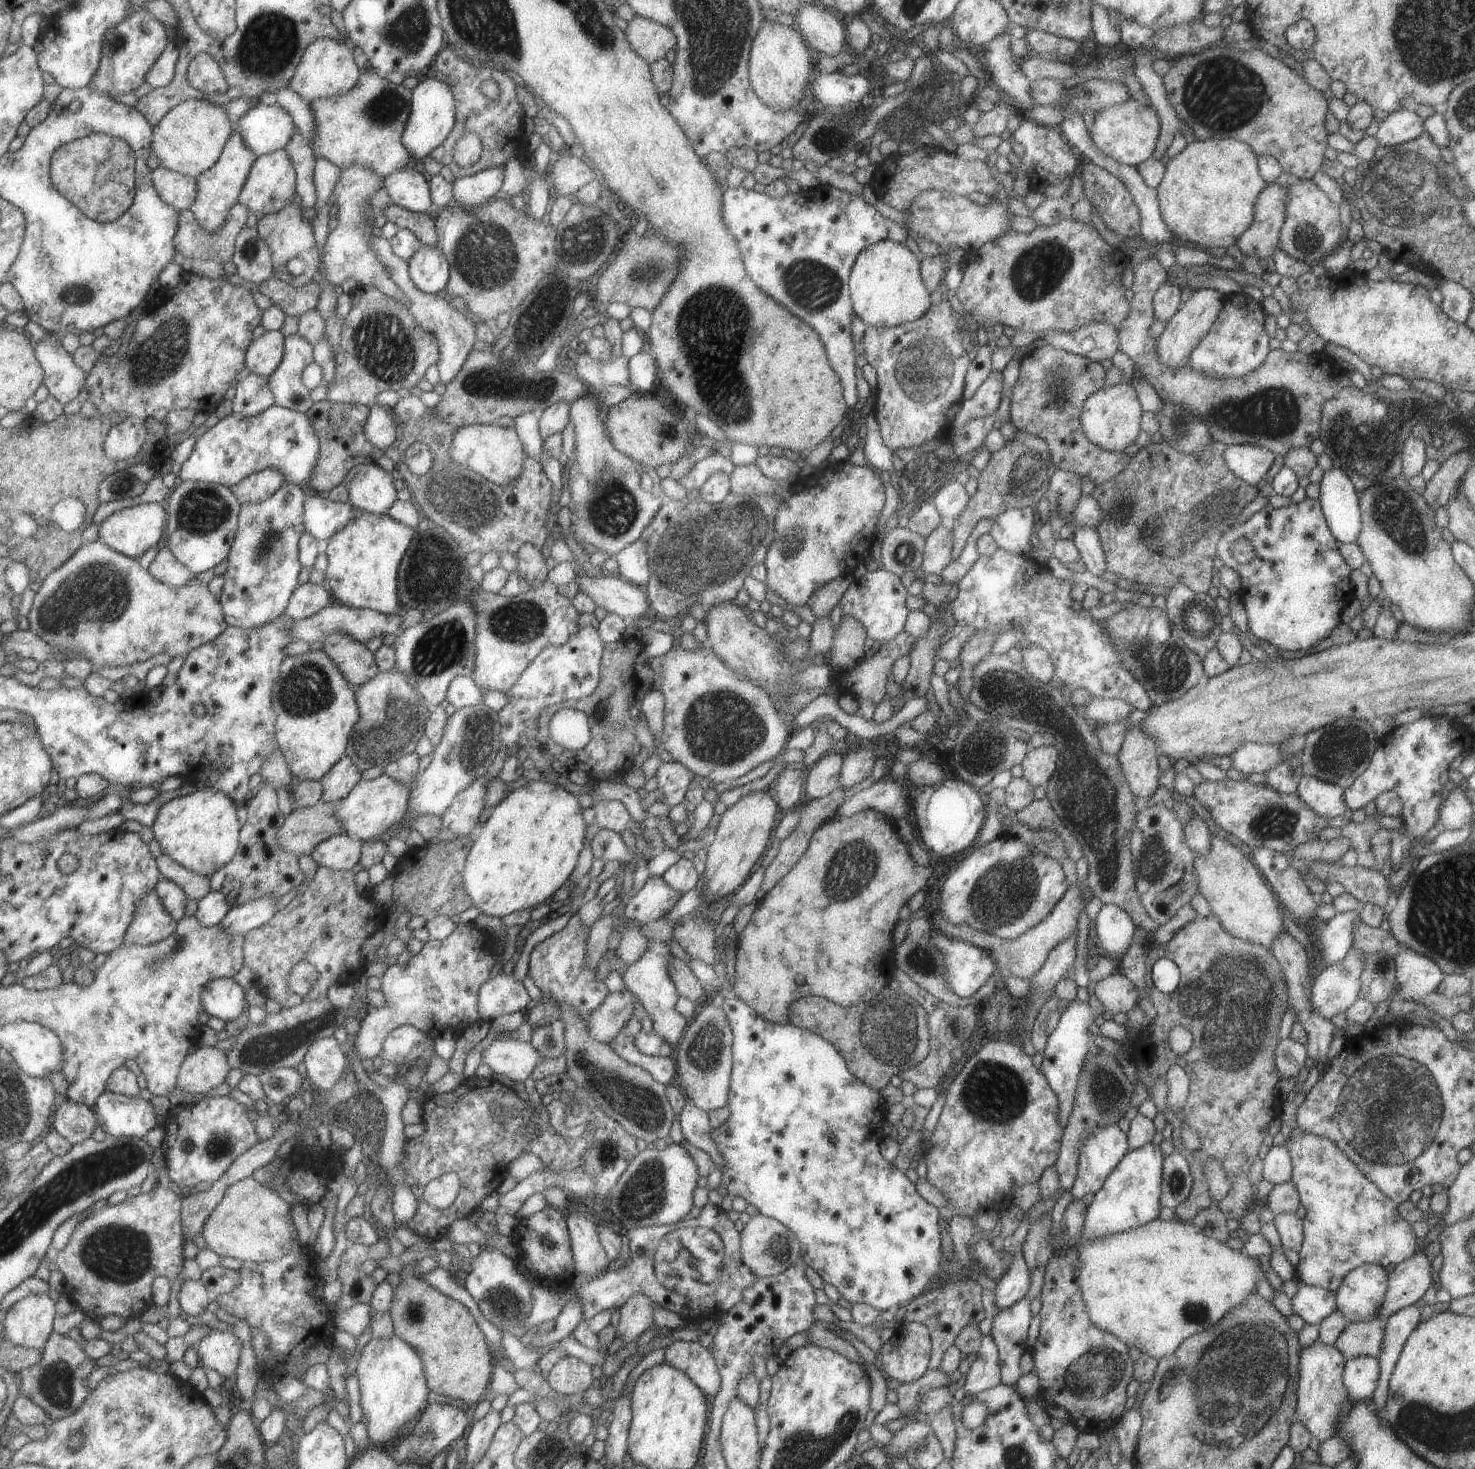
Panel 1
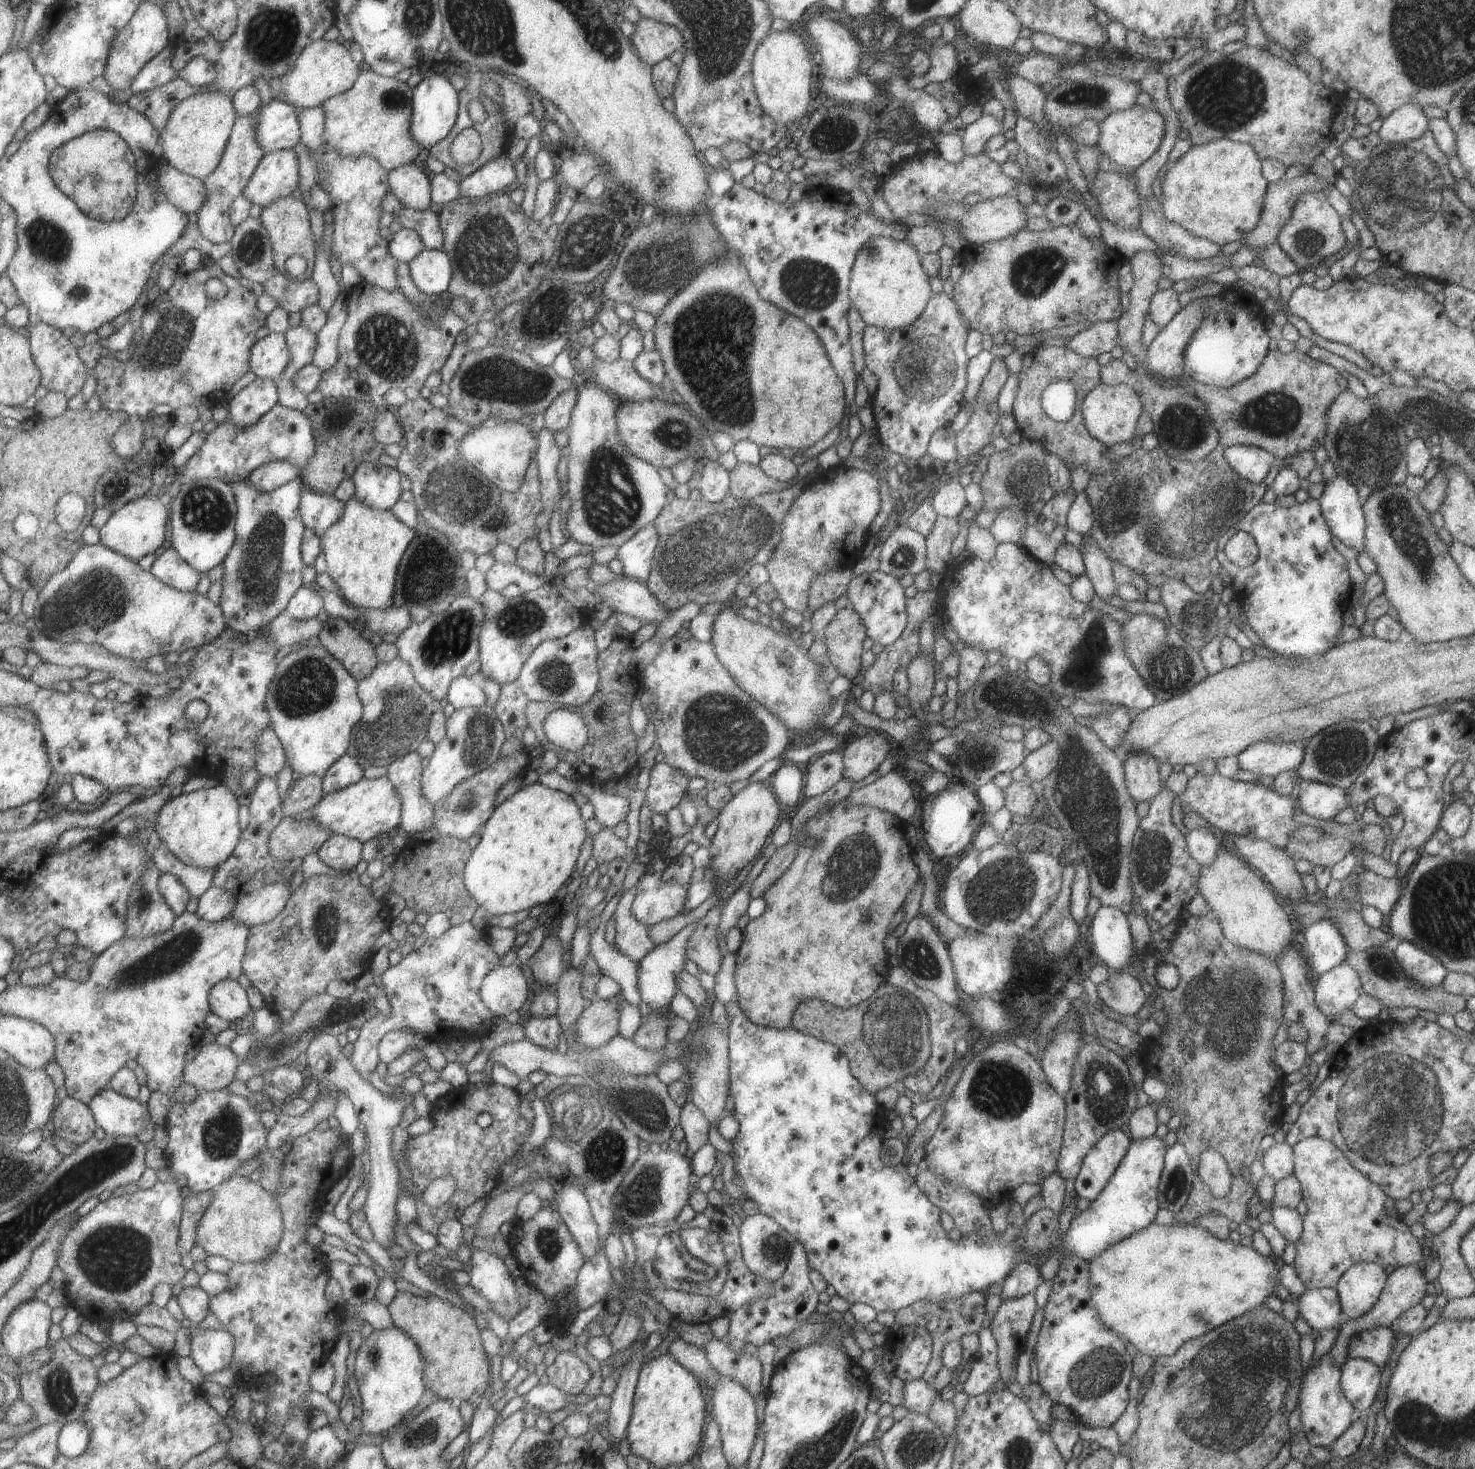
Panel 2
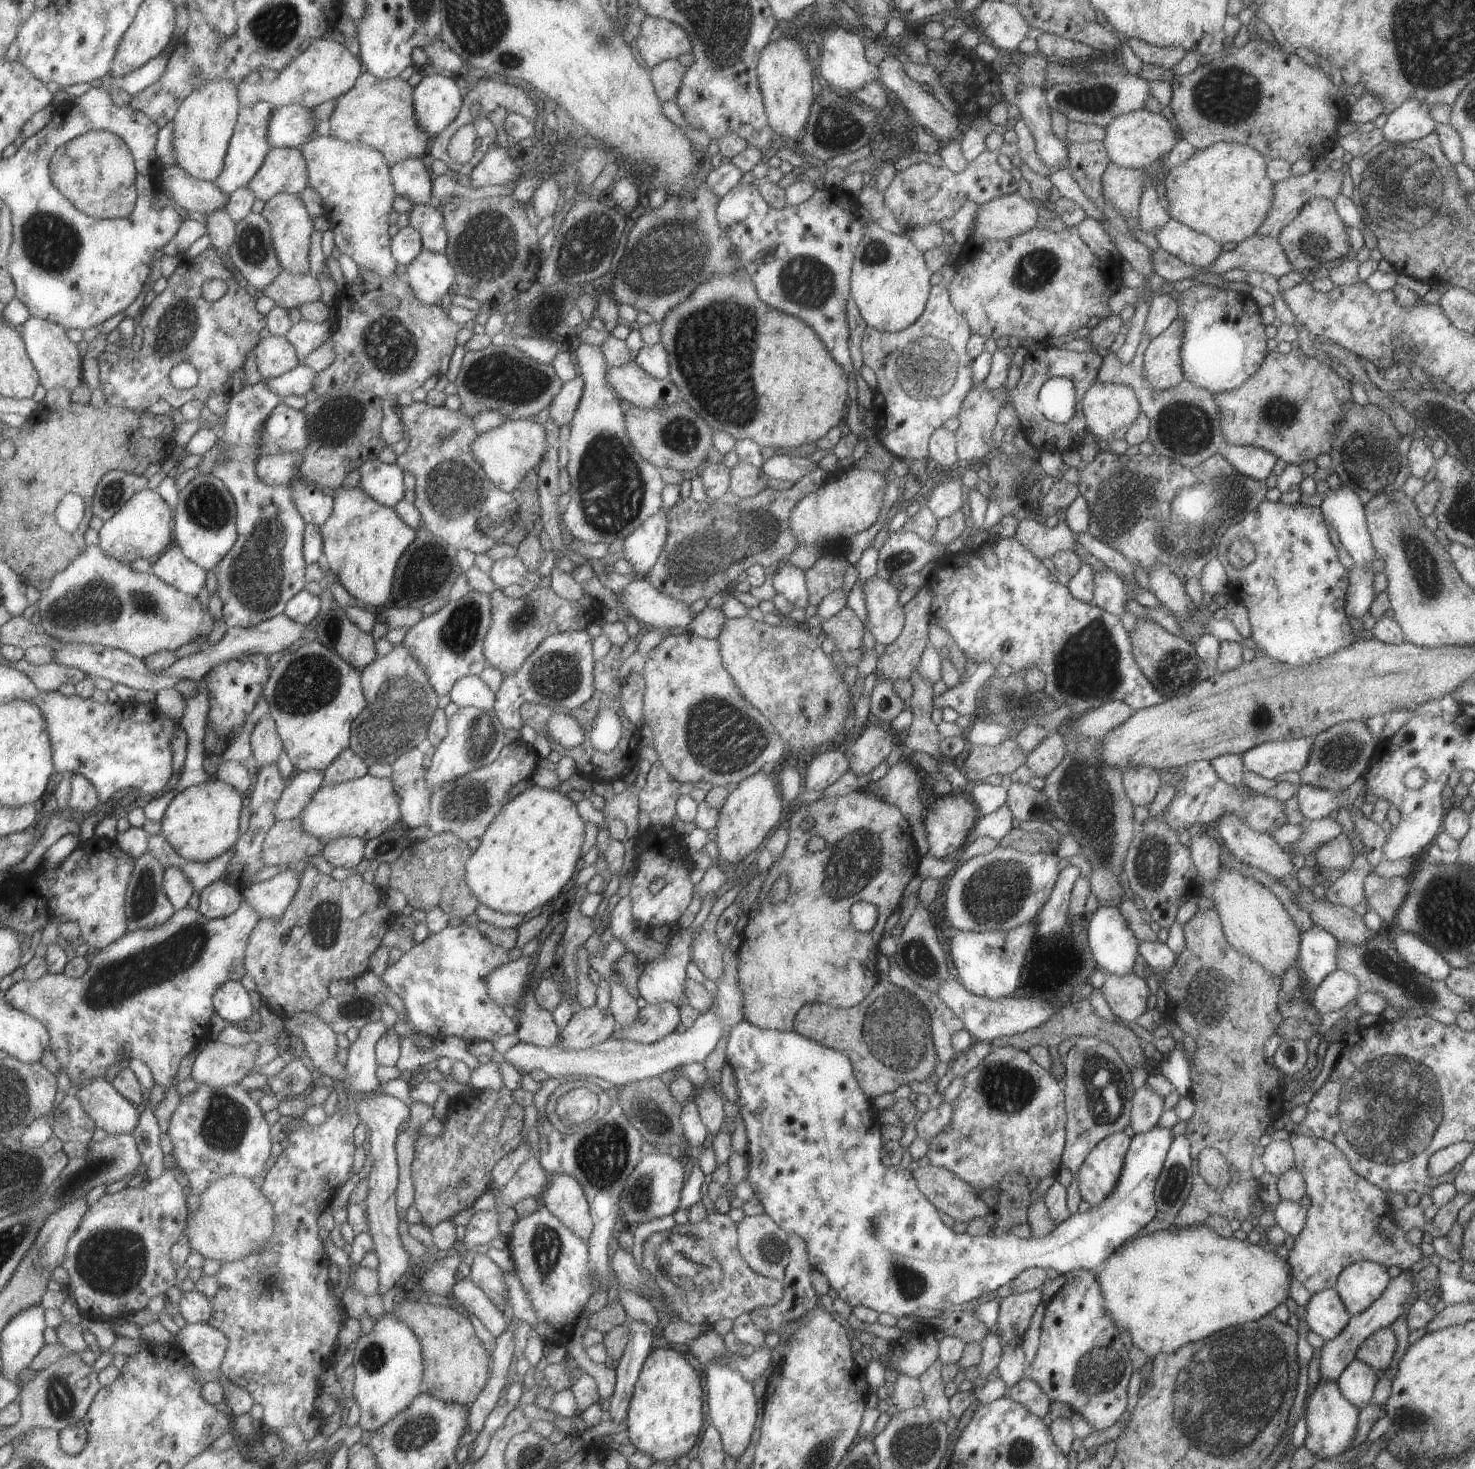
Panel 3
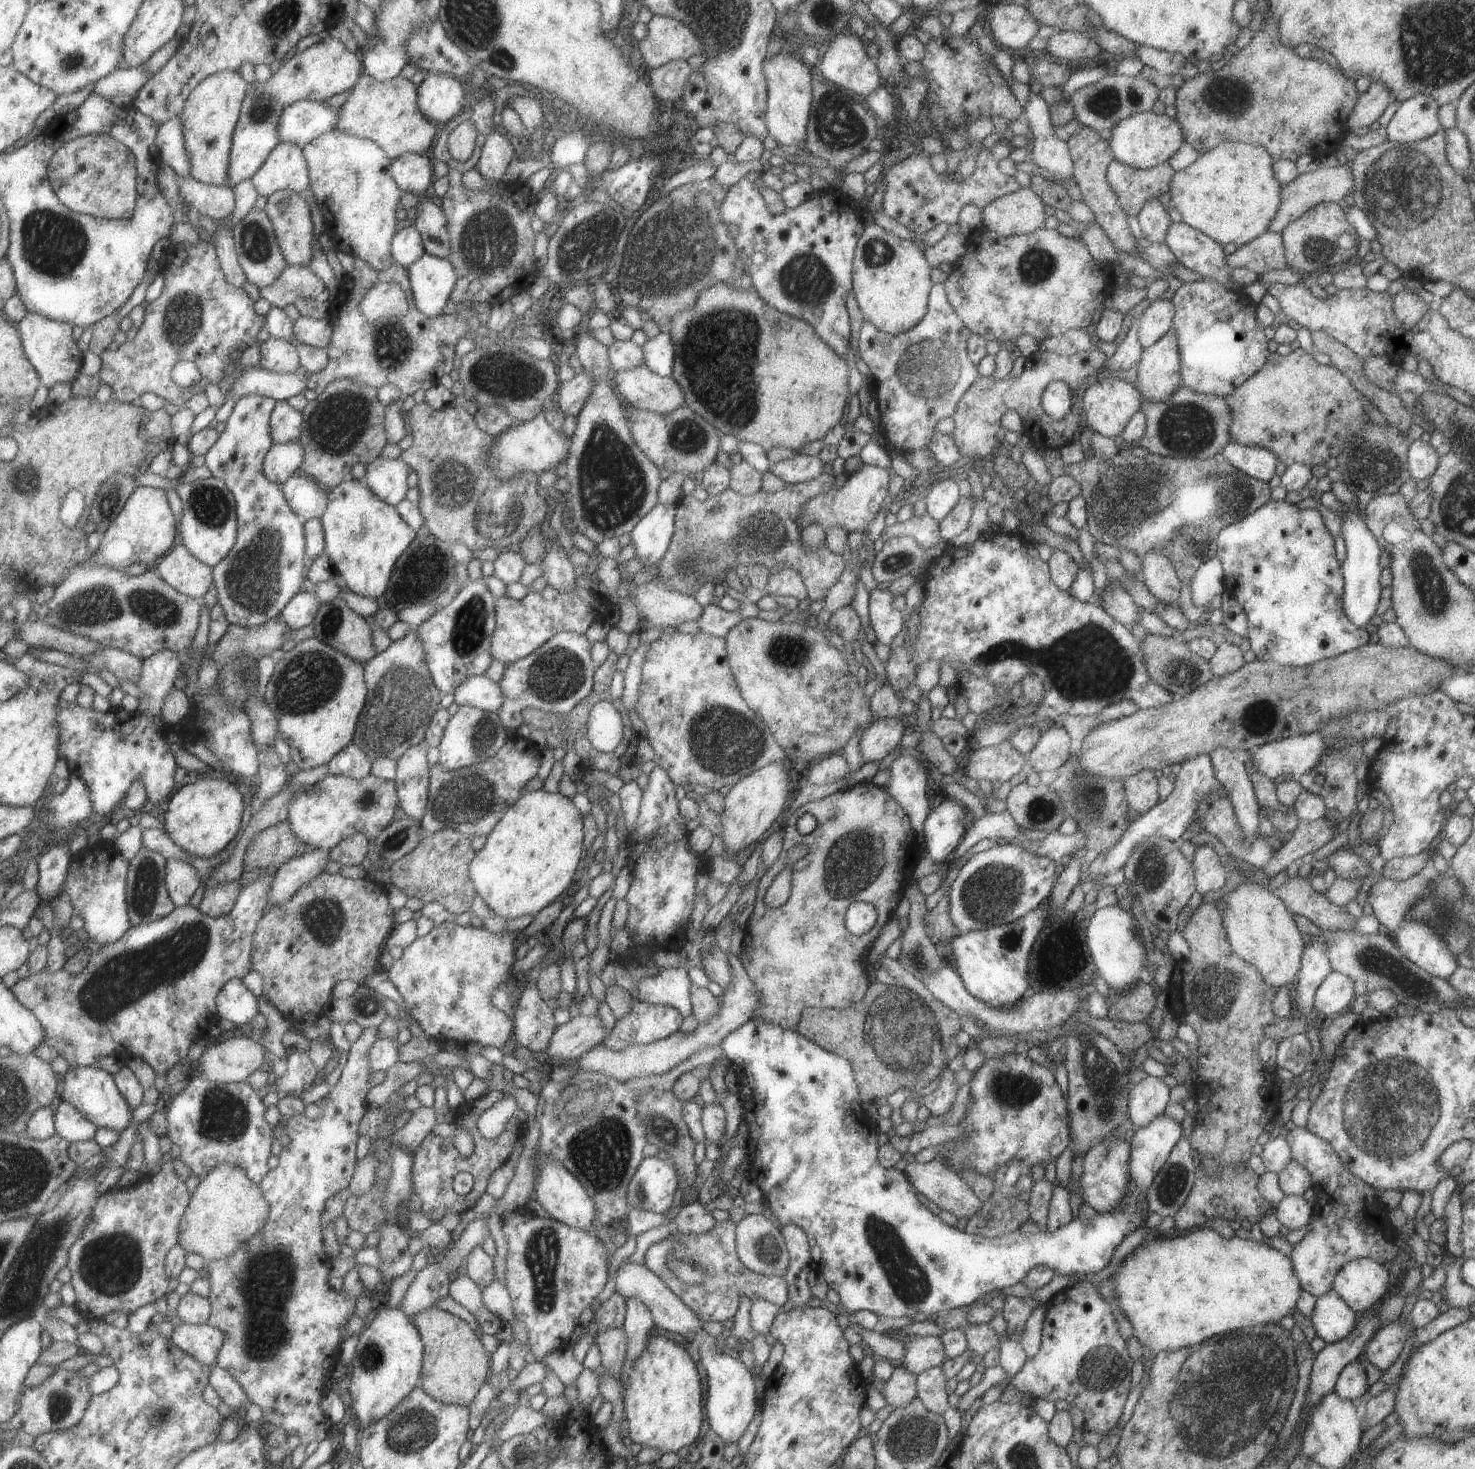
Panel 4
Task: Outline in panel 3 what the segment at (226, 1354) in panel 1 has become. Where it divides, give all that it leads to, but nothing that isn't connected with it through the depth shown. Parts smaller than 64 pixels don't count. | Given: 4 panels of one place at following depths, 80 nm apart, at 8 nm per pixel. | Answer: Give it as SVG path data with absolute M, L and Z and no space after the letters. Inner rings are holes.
M188 1323L179 1330L175 1344L199 1372L212 1373L222 1368L230 1340L225 1332L211 1324Z

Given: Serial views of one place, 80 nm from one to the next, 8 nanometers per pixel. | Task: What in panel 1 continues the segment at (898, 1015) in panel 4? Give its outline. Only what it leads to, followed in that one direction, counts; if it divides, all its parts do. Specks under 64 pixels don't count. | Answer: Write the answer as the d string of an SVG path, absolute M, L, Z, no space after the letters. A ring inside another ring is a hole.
M885 986L885 990L881 990L879 994L871 998L871 1002L862 1002L848 1007L827 1002L825 998L800 996L796 1001L790 1002L788 1020L792 1025L814 1032L830 1042L843 1057L850 1073L877 1090L887 1085L889 1078L899 1071L919 1064L927 1056L929 1050L928 1026L923 1007L905 993L893 991L889 986Z

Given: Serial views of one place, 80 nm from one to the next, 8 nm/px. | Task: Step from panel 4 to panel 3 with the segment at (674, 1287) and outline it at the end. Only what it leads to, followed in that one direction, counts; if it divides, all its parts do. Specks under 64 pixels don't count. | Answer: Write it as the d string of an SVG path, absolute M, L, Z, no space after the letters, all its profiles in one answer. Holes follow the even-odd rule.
M709 1211L703 1220L684 1226L674 1226L667 1232L652 1232L642 1244L642 1266L650 1272L664 1300L683 1322L713 1325L722 1318L734 1319L761 1305L774 1305L782 1295L782 1284L777 1279L758 1275L747 1266L737 1248L736 1224L727 1214Z

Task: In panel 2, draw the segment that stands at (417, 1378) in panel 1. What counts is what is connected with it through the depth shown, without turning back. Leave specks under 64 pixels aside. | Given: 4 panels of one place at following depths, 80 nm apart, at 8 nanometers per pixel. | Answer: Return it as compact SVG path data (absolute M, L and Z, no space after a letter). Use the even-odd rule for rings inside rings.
M393 1327L374 1332L362 1341L354 1362L355 1378L362 1398L362 1432L380 1434L397 1427L421 1402L427 1392L424 1374L427 1362L415 1339Z

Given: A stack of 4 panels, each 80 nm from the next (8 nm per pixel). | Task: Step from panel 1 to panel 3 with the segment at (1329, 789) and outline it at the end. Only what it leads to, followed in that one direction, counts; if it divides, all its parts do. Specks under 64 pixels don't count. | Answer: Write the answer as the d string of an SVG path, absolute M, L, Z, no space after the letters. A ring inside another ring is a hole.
M1363 776L1352 782L1346 789L1333 792L1324 788L1299 784L1297 802L1301 814L1307 820L1332 817L1337 810L1352 807L1357 795L1364 792Z

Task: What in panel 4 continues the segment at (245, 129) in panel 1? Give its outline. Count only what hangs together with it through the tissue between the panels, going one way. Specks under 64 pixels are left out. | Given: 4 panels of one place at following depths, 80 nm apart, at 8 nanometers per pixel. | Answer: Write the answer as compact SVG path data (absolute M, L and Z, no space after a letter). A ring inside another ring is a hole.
M325 99L297 101L284 108L278 126L283 143L306 145L322 134L336 130L340 109L330 107Z

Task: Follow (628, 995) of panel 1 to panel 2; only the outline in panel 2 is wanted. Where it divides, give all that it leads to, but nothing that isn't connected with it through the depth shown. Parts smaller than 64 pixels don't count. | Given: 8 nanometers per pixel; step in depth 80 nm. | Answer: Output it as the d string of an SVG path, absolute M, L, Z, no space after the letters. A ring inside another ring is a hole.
M617 995L606 999L595 998L587 1003L576 1027L578 1041L589 1049L607 1044L609 1039L618 1034L619 1011L620 1000Z

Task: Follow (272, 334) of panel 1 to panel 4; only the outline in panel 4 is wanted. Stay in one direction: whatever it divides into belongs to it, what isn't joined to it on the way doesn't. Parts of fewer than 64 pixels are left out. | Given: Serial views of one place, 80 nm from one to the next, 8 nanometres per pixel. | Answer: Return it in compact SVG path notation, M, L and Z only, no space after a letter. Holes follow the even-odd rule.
M271 336L259 349L259 366L265 370L293 376L302 366L299 349L290 340Z

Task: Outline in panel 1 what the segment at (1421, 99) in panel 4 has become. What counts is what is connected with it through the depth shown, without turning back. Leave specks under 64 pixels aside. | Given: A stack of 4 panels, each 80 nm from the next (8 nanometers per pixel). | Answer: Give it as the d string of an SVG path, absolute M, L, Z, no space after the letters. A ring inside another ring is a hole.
M1399 109L1384 117L1374 137L1381 146L1397 146L1418 137L1422 132L1422 119L1413 110Z

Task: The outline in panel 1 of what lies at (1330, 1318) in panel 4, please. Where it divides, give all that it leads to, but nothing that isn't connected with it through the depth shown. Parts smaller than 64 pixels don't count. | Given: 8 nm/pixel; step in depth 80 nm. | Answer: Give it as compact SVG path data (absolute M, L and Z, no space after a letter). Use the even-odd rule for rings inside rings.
M1298 1283L1290 1298L1292 1312L1305 1324L1319 1324L1325 1316L1336 1310L1335 1295L1321 1287Z

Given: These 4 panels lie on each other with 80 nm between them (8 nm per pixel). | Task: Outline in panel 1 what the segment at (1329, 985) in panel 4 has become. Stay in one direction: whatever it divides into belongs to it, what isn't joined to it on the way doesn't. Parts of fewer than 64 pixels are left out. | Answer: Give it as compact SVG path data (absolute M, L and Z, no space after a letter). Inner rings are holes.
M1350 947L1342 959L1327 965L1314 976L1310 1001L1312 1009L1325 1020L1345 1012L1358 998L1366 954Z

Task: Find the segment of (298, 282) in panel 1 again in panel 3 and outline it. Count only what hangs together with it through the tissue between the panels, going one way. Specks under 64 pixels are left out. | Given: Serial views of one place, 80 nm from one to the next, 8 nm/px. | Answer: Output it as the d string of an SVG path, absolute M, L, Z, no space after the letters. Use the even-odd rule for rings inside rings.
M278 194L265 203L262 215L267 218L271 225L276 255L283 270L299 276L309 273L309 268L311 268L311 264L309 264L311 236L315 232L315 226L313 226L313 216L309 214L303 200L294 194Z

